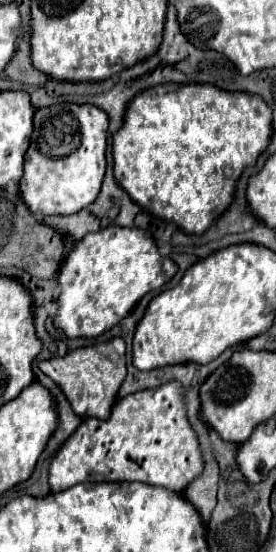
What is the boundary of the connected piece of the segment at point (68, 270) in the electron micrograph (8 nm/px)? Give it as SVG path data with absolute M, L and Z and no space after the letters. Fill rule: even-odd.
M108 225L96 233L88 233L76 243L76 247L68 253L68 257L60 267L60 277L58 277L60 297L58 297L58 313L54 317L54 325L60 327L68 337L86 337L86 339L98 337L104 331L118 325L146 293L164 287L176 275L176 271L178 271L176 263L158 253L152 235L138 227Z

